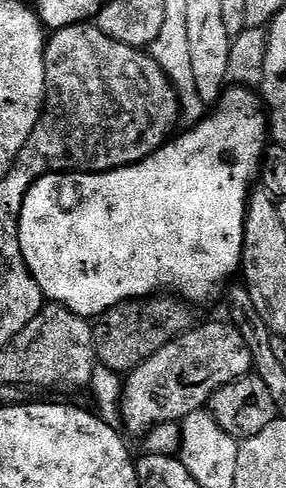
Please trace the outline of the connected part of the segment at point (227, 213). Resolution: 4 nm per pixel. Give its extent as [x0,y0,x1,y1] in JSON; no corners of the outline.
[20,87,270,318]

